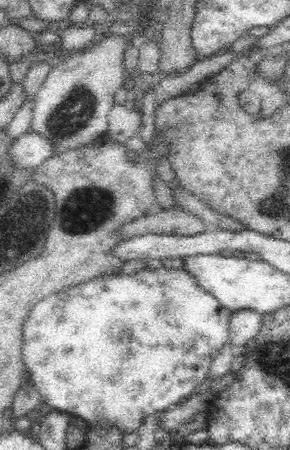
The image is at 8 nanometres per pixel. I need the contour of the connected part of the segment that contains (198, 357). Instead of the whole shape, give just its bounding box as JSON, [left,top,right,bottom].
[22,266,230,432]

